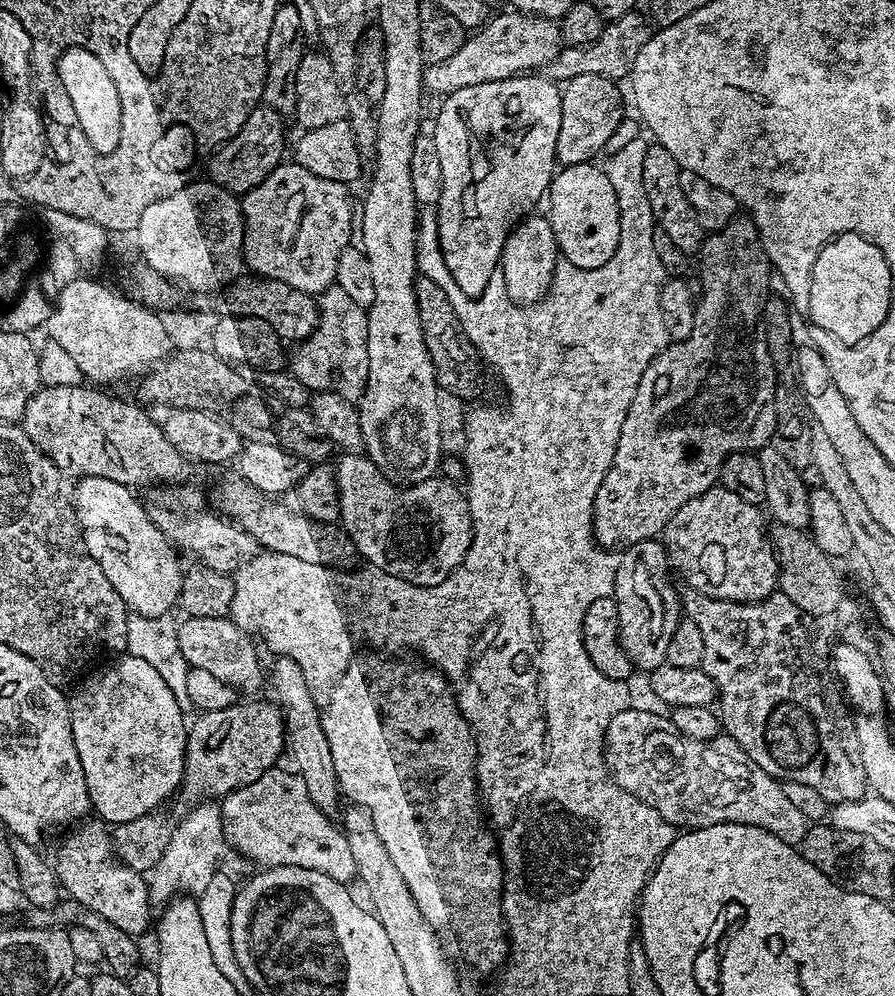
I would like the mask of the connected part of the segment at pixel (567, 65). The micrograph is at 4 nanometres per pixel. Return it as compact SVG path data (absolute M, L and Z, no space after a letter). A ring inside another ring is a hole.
M633 10L622 14L622 18L607 21L602 34L593 44L587 44L581 48L561 47L560 53L546 66L548 79L567 82L572 78L577 78L580 74L598 74L617 82L627 81L632 74L634 58L638 58L638 50L646 46L646 42L653 34L653 29L648 28L649 21L647 19L644 21L638 13L639 11Z

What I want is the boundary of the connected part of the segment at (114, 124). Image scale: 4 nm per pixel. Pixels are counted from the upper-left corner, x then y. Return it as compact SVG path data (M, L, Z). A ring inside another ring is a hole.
M83 46L67 49L59 58L57 74L72 102L87 145L100 155L113 153L122 132L120 95L108 69L103 67L98 53Z

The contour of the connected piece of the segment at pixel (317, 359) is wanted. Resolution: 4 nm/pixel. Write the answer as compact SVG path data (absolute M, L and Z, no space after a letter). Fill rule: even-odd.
M335 283L319 293L318 305L320 309L320 324L305 340L299 341L296 353L291 353L290 372L313 393L333 392L342 394L342 398L353 402L359 401L364 393L364 384L368 380L368 313L365 305L354 302L346 290L342 290Z

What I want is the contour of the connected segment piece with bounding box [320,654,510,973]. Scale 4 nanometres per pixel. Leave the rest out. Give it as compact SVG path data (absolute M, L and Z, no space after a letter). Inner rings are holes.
M357 654L346 666L346 670L336 683L331 685L332 697L322 708L320 721L326 734L326 742L330 746L330 758L334 760L334 774L336 784L340 787L343 799L348 799L355 807L368 811L382 840L386 846L386 854L390 854L398 874L402 874L402 882L406 882L406 890L414 896L418 910L429 927L437 934L449 932L460 956L472 968L480 972L495 973L505 963L510 951L504 923L504 911L500 905L500 895L504 892L504 865L500 863L499 851L494 850L494 840L491 835L480 836L480 816L482 820L482 801L476 787L476 745L472 739L472 728L456 705L456 698L452 695L452 688L443 672L435 666L425 666L423 663L415 664L412 660L383 660L383 655L363 656Z

